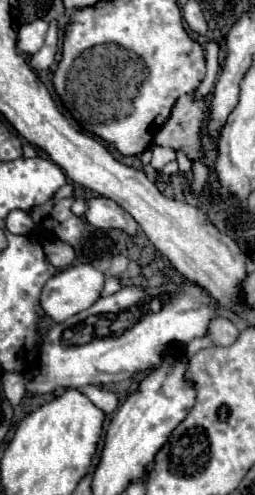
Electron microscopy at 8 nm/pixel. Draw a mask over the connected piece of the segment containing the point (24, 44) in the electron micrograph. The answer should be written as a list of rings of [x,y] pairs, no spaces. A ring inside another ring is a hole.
[[[36,19],[28,25],[22,25],[18,31],[18,49],[22,53],[34,55],[42,45],[44,45],[44,35],[46,35],[46,21],[44,19]]]

